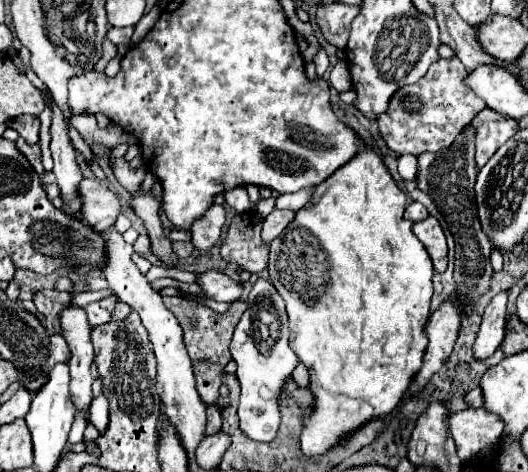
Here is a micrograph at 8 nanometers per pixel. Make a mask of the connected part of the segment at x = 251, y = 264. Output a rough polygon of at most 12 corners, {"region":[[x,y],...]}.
{"region":[[263,216],[233,218],[221,256],[241,270],[259,274],[269,244],[259,236]]}

